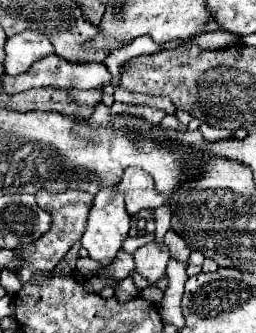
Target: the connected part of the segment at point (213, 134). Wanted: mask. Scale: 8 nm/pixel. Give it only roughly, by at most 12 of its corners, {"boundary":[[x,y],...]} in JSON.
{"boundary":[[200,125],[206,141],[226,140],[233,136],[226,129]]}

